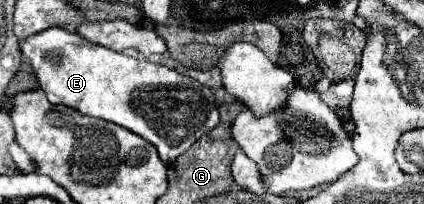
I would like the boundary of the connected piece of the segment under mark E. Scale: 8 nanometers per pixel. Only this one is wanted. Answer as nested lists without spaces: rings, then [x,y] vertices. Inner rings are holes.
[[[49,28],[21,40],[19,46],[51,104],[63,104],[85,116],[115,122],[151,140],[167,164],[169,160],[174,163],[199,136],[219,124],[219,106],[211,88],[167,66],[87,42],[83,36],[65,28]]]

